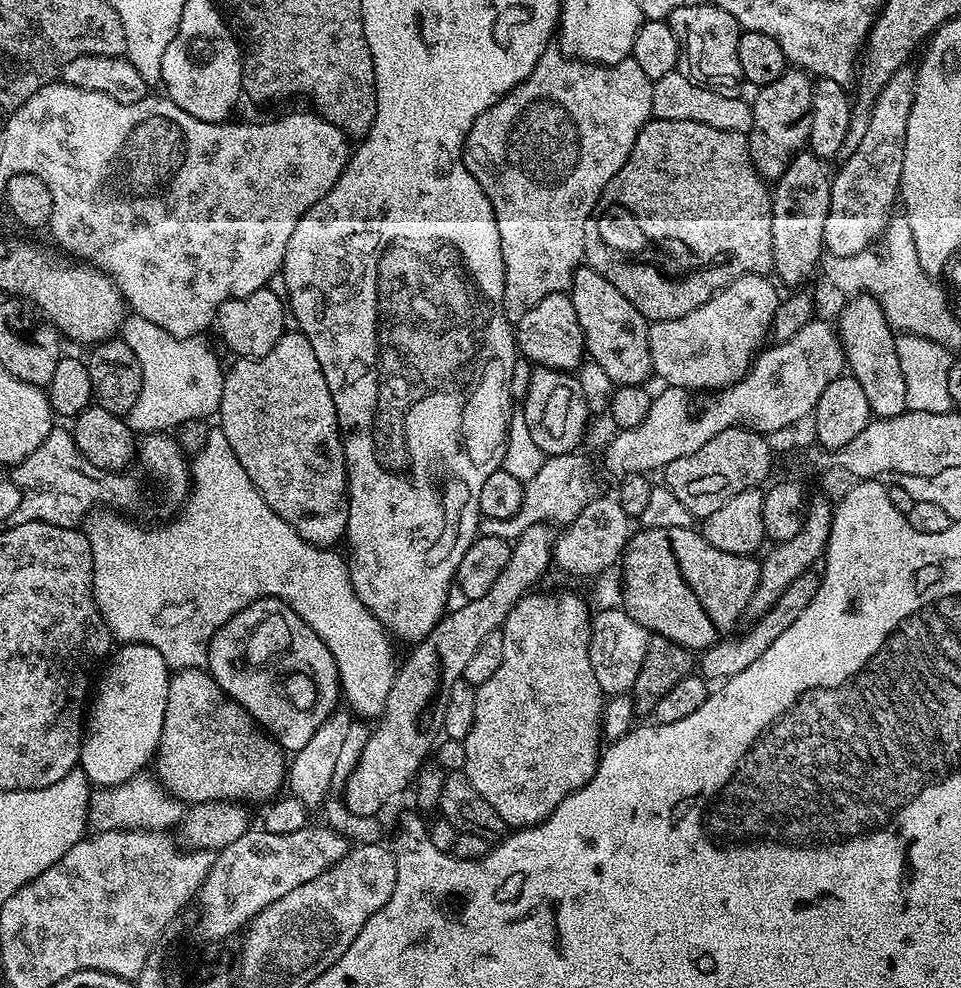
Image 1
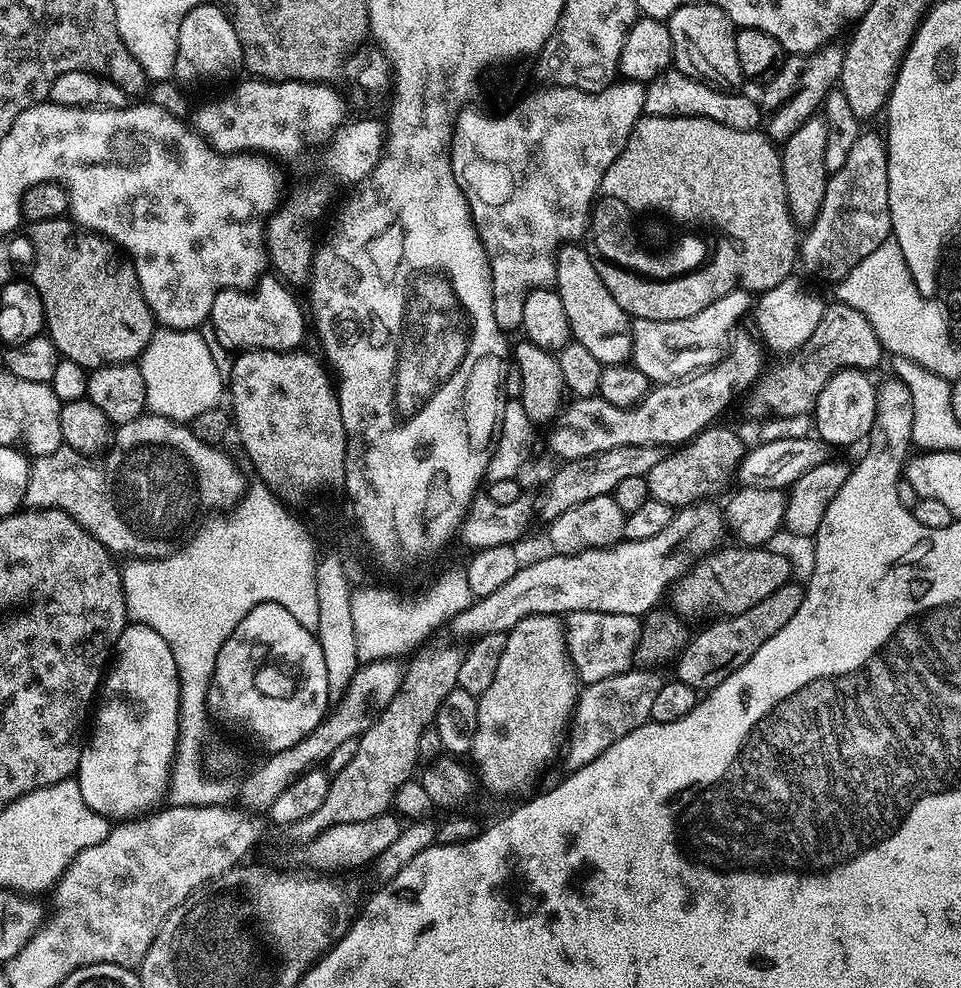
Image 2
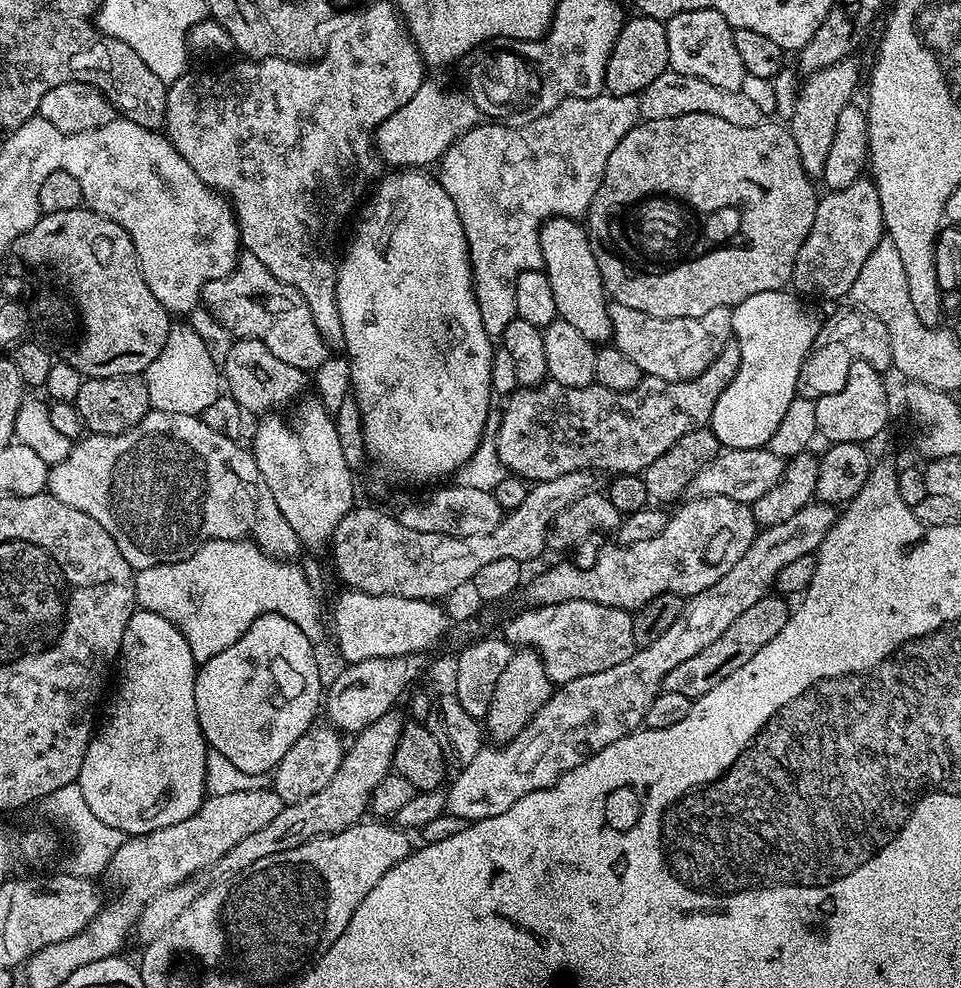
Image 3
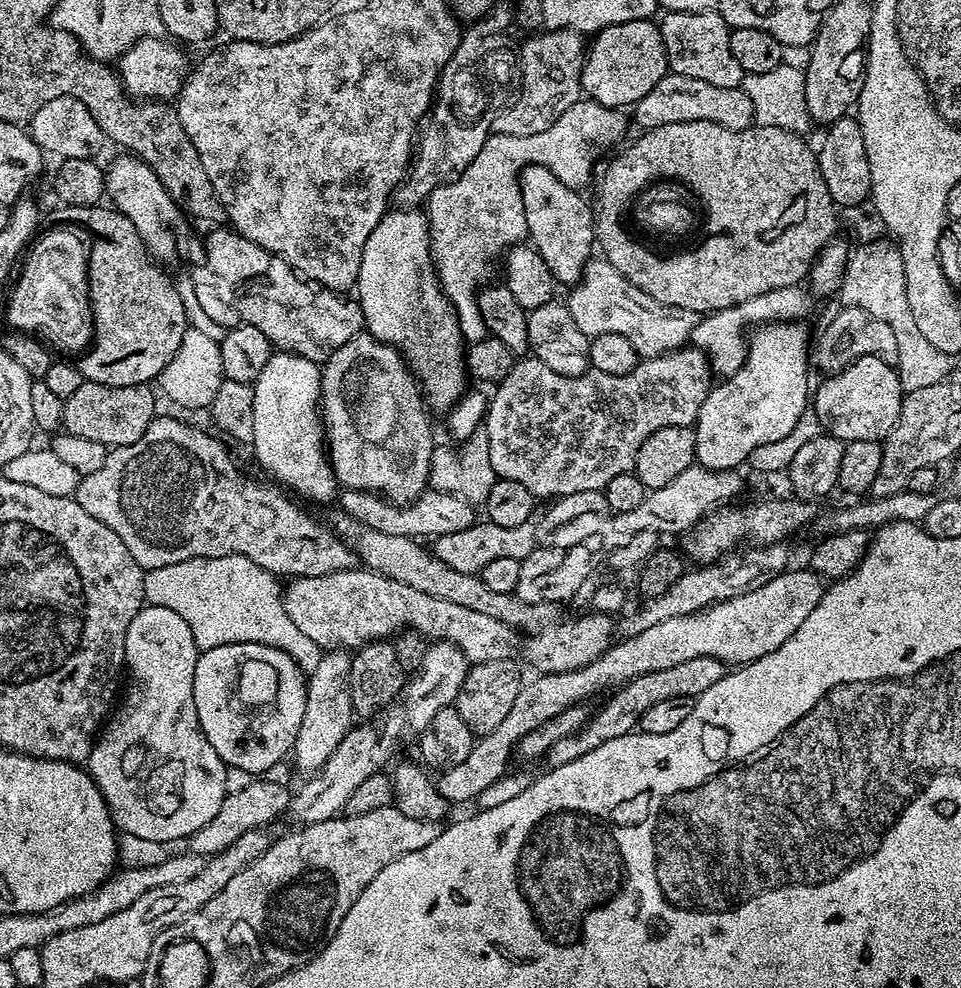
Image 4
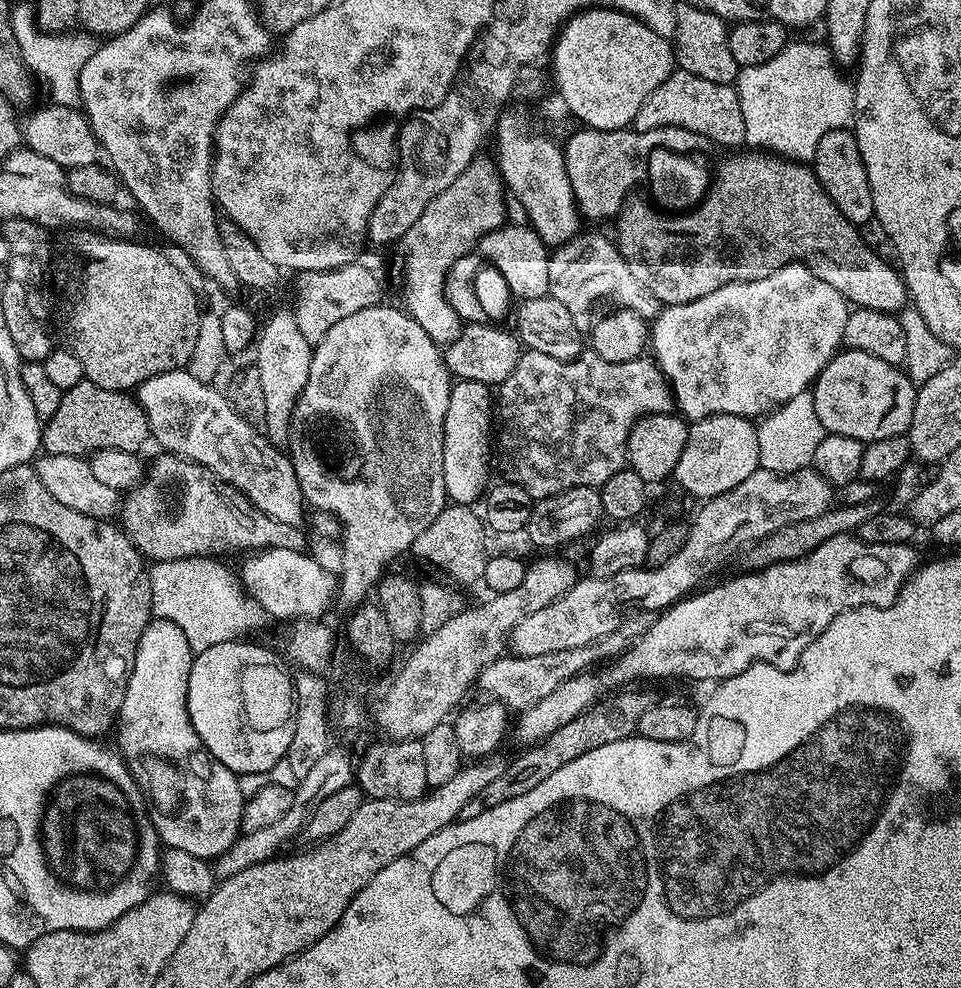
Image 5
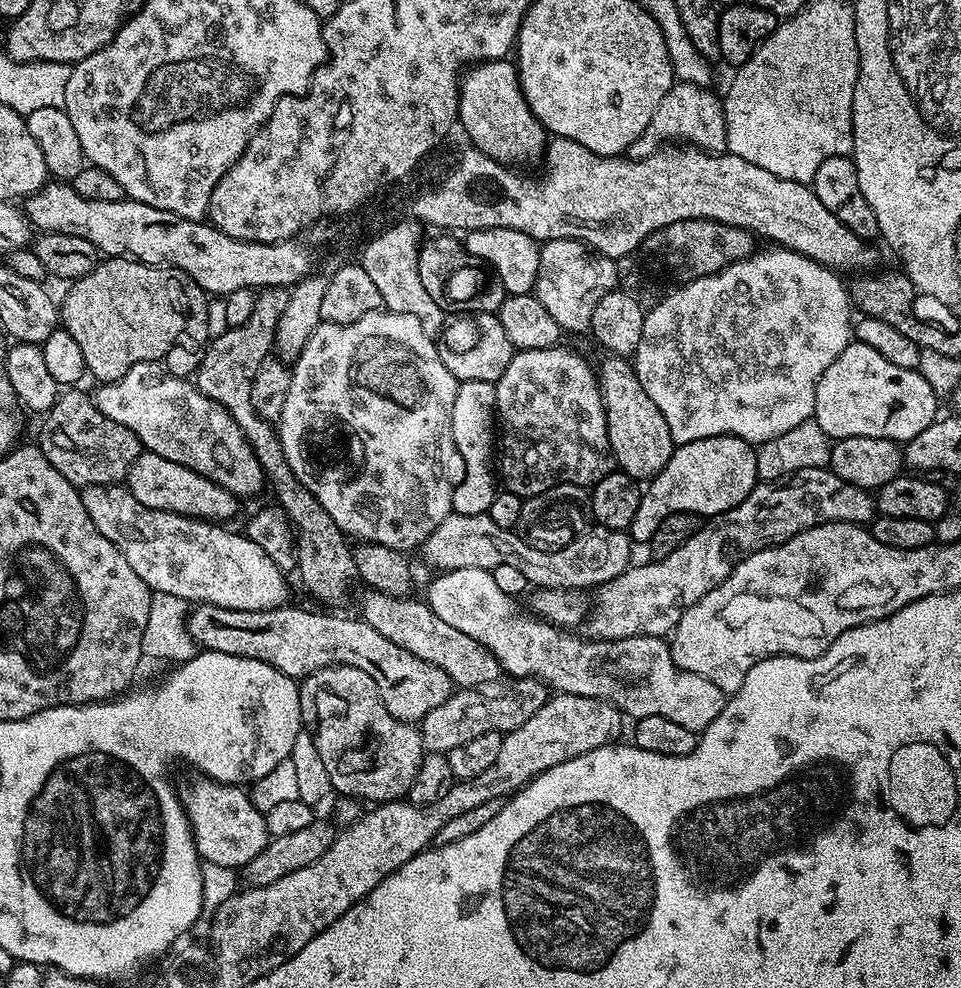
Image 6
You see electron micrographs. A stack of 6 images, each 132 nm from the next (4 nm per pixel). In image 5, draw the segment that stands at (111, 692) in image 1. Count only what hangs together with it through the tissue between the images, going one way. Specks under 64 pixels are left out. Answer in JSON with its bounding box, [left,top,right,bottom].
[118,618,246,862]

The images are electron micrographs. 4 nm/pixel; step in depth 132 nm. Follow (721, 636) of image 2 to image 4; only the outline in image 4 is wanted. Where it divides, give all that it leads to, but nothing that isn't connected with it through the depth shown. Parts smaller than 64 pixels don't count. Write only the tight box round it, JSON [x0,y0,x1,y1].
[546,658,726,768]

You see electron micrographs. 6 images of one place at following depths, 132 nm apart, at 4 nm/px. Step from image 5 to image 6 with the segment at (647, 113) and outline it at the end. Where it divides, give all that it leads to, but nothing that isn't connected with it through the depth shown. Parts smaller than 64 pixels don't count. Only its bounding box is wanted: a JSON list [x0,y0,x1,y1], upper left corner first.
[627,83,728,160]

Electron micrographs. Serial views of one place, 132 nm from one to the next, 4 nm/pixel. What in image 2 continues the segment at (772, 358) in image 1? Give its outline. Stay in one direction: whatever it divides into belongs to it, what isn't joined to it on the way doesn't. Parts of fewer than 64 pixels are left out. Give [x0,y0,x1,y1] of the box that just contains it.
[538,302,882,522]

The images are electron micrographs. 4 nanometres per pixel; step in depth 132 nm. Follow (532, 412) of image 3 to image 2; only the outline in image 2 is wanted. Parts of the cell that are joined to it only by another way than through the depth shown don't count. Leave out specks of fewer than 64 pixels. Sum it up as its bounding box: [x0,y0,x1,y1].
[550,330,765,461]

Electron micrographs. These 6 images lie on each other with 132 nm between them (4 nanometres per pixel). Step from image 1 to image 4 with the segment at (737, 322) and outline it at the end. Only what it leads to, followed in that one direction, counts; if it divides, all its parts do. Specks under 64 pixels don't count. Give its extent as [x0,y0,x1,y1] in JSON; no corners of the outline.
[566,258,698,358]

